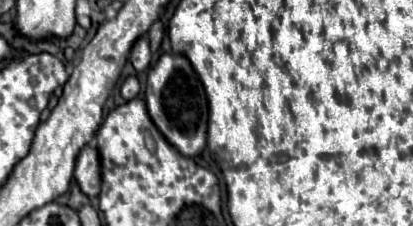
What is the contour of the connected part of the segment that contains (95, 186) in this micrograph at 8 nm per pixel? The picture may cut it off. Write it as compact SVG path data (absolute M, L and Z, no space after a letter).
M87 144L79 152L75 164L75 180L89 198L101 192L101 154L95 144Z

